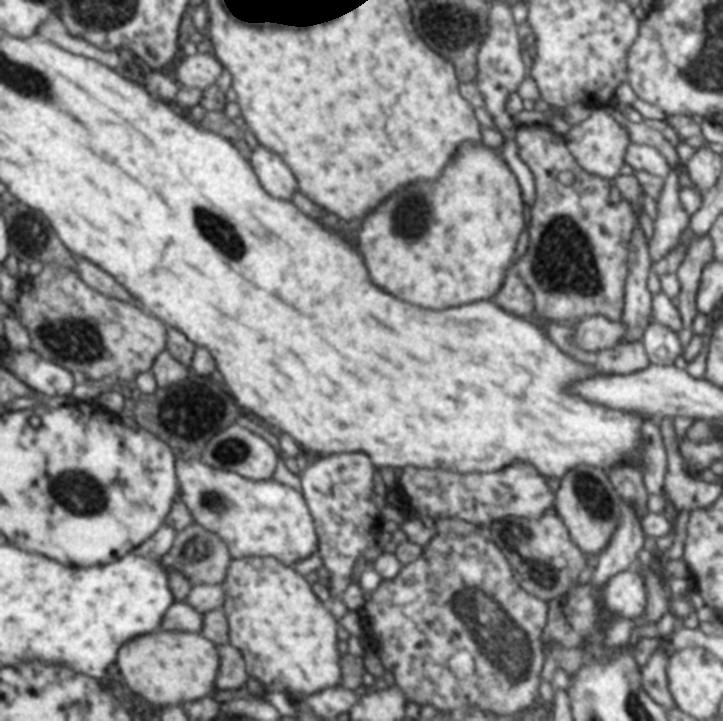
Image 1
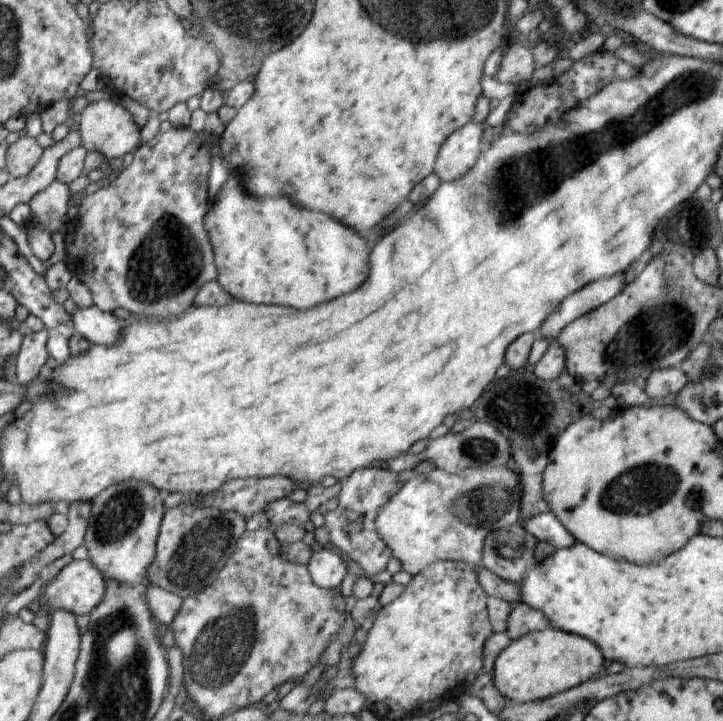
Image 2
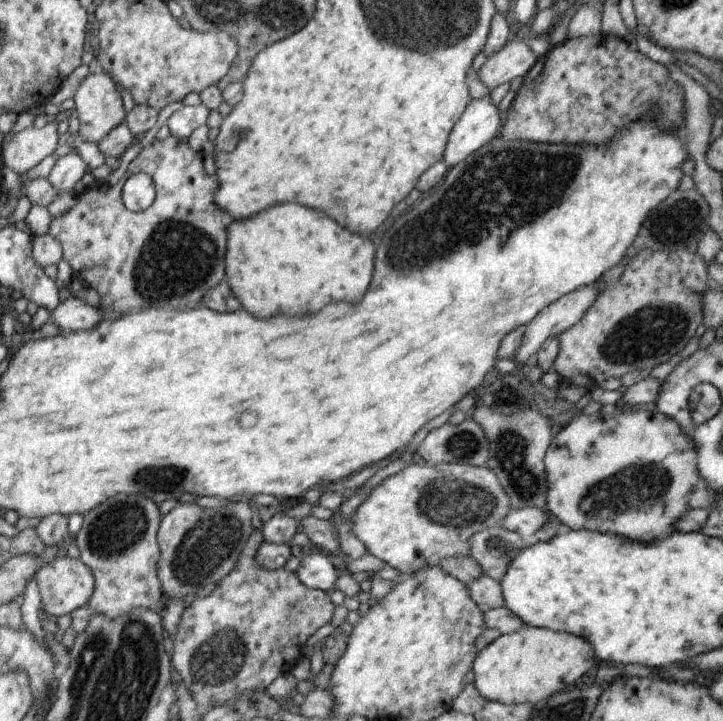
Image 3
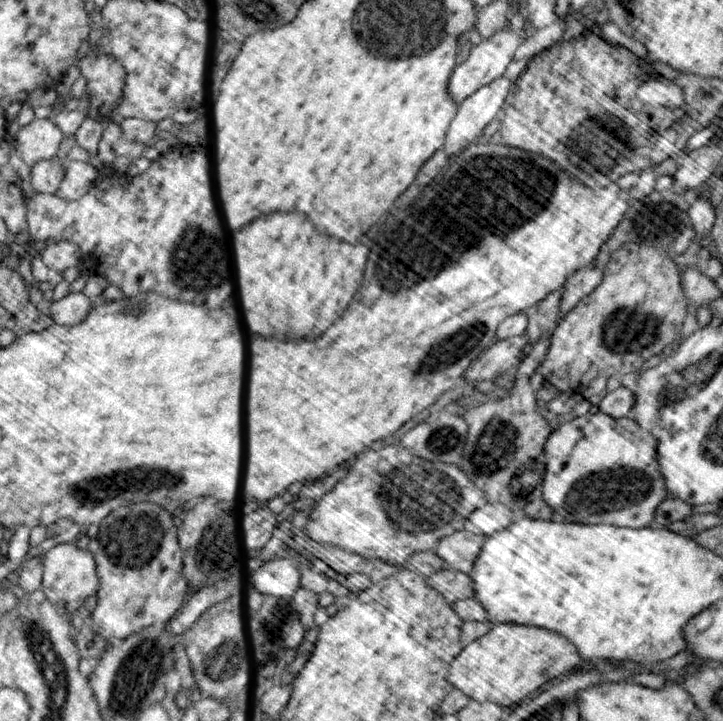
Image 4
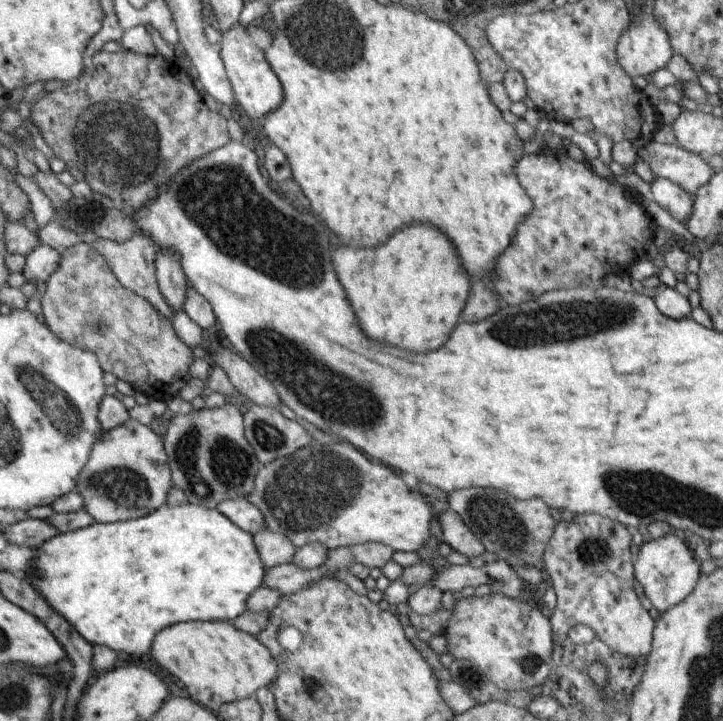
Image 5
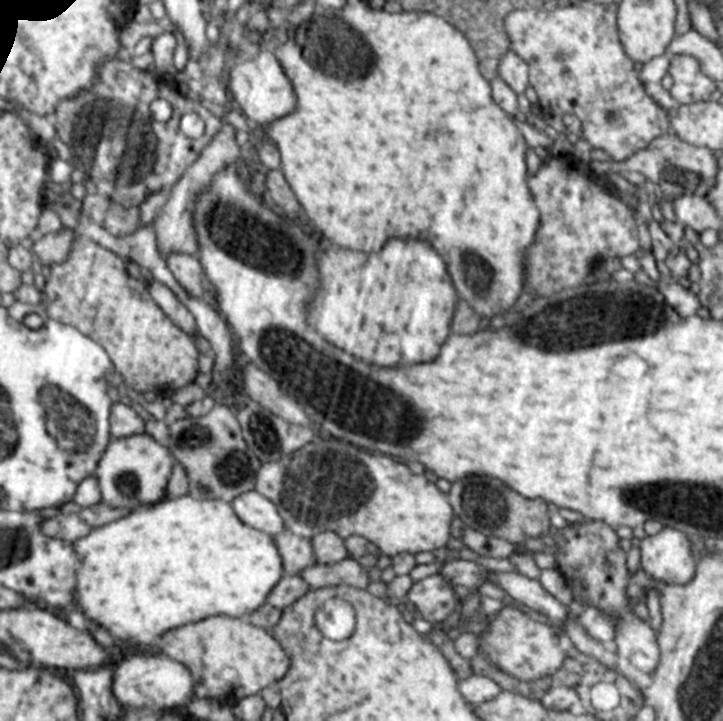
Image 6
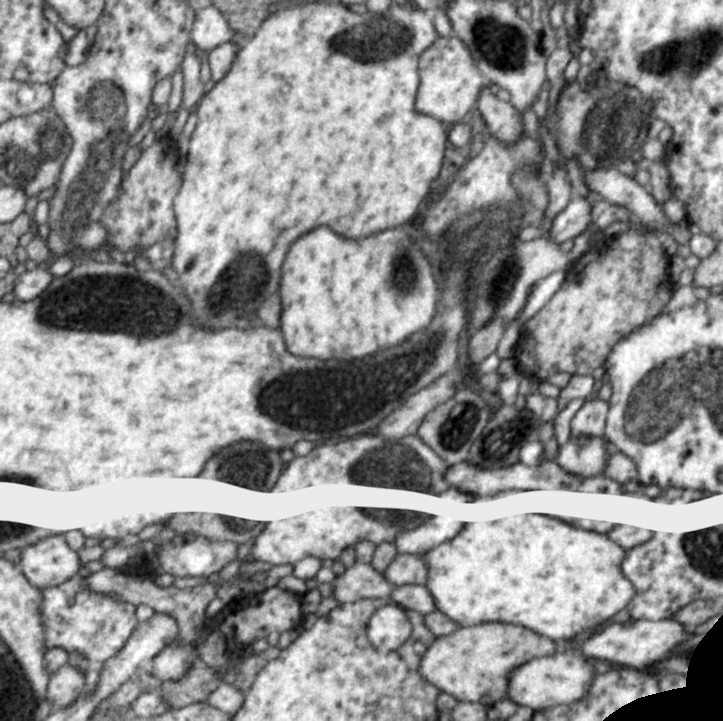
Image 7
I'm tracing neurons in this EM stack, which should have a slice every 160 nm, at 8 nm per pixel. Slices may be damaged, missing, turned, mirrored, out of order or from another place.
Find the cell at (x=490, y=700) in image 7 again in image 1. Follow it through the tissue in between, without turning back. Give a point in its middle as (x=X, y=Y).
(x=164, y=668)

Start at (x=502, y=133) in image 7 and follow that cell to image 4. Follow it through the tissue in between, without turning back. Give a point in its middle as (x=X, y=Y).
(x=542, y=317)

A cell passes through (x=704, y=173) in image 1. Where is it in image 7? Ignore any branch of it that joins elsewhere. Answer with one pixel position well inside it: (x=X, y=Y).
(x=3, y=99)

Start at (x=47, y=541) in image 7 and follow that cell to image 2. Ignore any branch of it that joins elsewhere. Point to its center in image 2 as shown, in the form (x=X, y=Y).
(x=79, y=588)

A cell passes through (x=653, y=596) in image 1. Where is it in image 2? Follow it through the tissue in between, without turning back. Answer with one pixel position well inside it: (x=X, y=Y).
(x=62, y=646)

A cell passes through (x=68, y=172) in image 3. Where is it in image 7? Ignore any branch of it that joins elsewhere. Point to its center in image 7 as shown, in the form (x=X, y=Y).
(x=8, y=203)

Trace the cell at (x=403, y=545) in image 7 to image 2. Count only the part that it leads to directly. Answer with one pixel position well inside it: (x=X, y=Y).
(x=546, y=528)

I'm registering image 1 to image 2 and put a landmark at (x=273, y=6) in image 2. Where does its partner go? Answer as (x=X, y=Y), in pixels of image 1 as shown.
(x=449, y=6)

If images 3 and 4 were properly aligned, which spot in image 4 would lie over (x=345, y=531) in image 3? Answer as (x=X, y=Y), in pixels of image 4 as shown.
(x=330, y=532)

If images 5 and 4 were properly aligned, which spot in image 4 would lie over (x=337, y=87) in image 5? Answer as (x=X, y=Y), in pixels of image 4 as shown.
(x=377, y=87)

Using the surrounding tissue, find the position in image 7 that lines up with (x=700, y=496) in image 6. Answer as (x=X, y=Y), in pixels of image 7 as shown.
(x=22, y=477)

